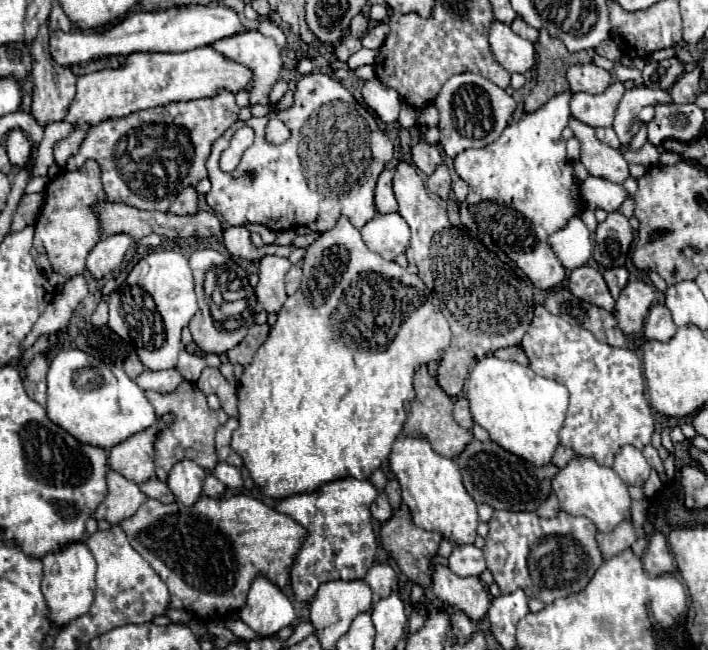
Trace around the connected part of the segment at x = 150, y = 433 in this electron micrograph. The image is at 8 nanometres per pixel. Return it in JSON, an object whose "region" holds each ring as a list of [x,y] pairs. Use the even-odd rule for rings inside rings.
{"region":[[[162,416],[154,422],[152,428],[138,432],[128,440],[116,444],[108,452],[110,468],[134,484],[144,484],[146,480],[150,480],[154,476],[154,448],[152,448],[154,434],[170,420],[172,420],[170,416]]]}

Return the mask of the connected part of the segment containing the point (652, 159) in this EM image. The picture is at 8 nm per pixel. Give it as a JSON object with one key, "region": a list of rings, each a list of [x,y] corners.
{"region":[[[646,142],[638,154],[630,154],[630,150],[628,150],[628,152],[622,152],[622,156],[624,156],[624,160],[626,160],[628,164],[642,164],[642,166],[646,166],[646,168],[656,166],[656,164],[658,164],[658,158],[660,158],[656,146],[650,144],[650,142]]]}

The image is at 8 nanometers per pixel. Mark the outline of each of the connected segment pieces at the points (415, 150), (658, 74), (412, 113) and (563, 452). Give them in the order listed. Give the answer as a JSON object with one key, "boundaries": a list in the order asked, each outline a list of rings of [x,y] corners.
{"boundaries":[[[[420,140],[418,144],[412,146],[412,162],[428,176],[434,172],[438,162],[442,162],[442,154],[440,154],[438,146],[432,146],[432,144]]],[[[668,58],[660,62],[648,62],[642,76],[646,86],[668,90],[684,74],[684,64],[678,58]]],[[[404,102],[404,104],[402,104],[402,110],[400,110],[398,122],[400,122],[400,126],[404,126],[404,128],[414,126],[414,124],[416,124],[416,110],[414,110],[414,106],[410,106],[408,102]]],[[[558,446],[554,456],[552,456],[552,464],[558,466],[558,468],[564,468],[572,456],[574,456],[574,450],[570,450],[566,446]]]]}

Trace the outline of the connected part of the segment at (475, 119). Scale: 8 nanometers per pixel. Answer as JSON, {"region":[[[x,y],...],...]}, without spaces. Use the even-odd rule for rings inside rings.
{"region":[[[472,72],[448,78],[448,82],[444,82],[442,90],[434,98],[434,106],[440,112],[440,144],[448,158],[456,158],[468,148],[482,148],[496,142],[516,110],[516,102],[510,94],[506,94],[506,90]]]}

